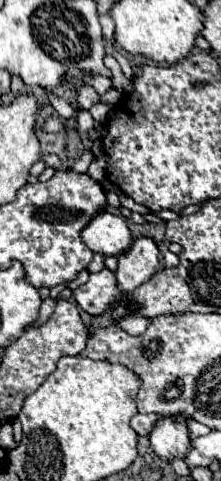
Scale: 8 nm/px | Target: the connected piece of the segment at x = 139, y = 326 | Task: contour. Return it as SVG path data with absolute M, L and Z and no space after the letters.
M132 316L129 319L123 319L119 322L120 328L133 336L143 334L146 331L149 324L149 319L137 316Z

